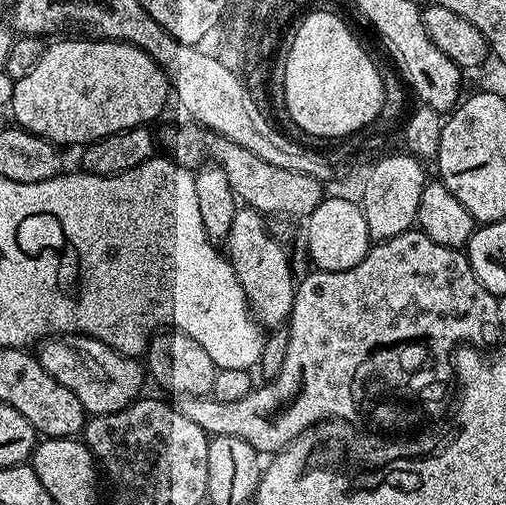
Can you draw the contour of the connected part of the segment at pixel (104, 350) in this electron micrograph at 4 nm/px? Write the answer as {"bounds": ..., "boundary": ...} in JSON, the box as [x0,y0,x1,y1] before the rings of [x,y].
{"bounds":[38,335,146,414],"boundary":[[[53,335],[39,342],[38,360],[40,366],[62,387],[70,387],[78,395],[85,414],[117,413],[131,405],[141,396],[140,388],[146,381],[146,369],[137,358],[124,357],[106,343],[93,337],[79,335]]]}

